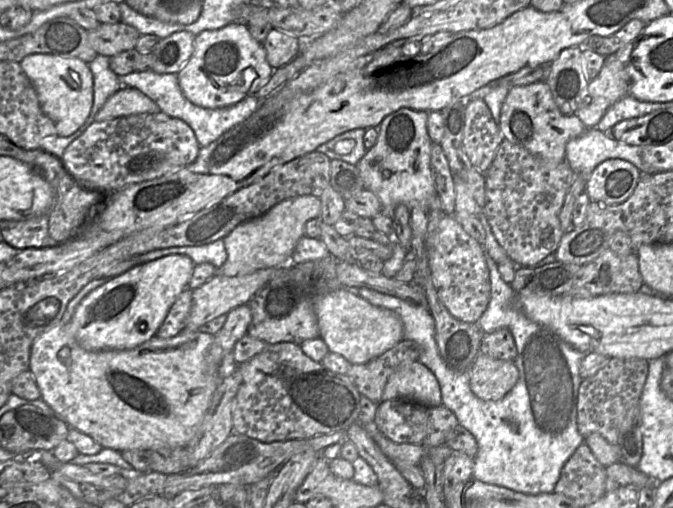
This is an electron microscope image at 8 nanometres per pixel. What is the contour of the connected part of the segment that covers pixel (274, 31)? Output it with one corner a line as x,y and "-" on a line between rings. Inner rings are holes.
272,28
263,42
266,59
275,70
294,59
302,50
302,41
277,28

